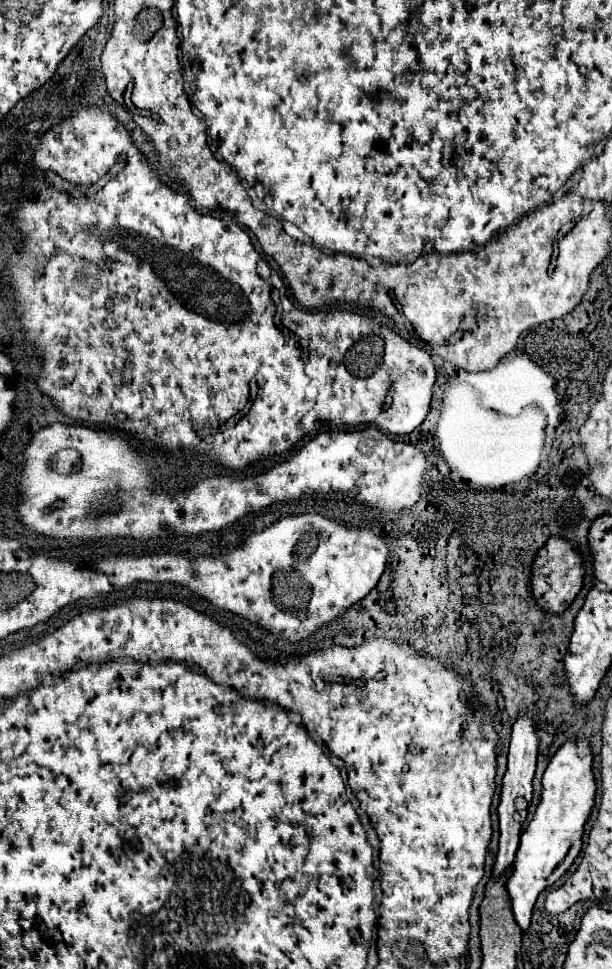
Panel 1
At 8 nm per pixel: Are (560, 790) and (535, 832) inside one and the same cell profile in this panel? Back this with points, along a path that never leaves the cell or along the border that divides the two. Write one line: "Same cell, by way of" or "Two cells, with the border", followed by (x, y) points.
Same cell, by way of (553, 813)

